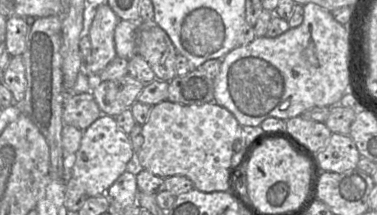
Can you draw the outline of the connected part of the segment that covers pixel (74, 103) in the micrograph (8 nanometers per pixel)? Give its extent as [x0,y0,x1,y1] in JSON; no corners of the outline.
[62,92,101,130]

